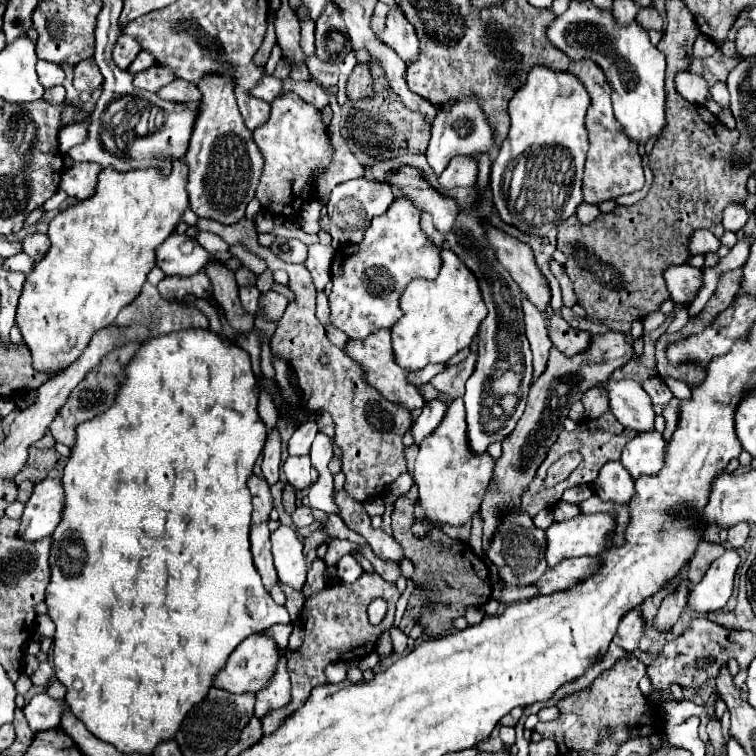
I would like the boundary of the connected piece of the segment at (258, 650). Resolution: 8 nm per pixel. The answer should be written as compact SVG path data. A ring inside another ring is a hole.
M252 634L250 638L246 638L228 658L226 668L216 676L214 686L230 692L230 694L244 694L244 692L258 692L262 688L268 686L270 678L276 672L276 664L280 660L280 652L278 646L274 642L274 638L270 638L268 634Z

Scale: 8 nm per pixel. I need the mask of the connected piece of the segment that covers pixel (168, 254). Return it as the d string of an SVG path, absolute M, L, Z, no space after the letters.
M172 234L158 248L158 268L162 268L166 276L192 276L200 272L208 260L210 254L194 238L184 234Z

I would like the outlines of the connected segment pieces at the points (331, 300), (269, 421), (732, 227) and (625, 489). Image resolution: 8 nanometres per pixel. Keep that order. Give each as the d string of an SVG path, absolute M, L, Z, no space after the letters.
M396 198L390 204L390 210L378 218L374 218L358 244L346 244L340 246L334 254L330 276L332 276L332 292L328 294L328 304L330 304L330 322L338 330L342 330L348 338L362 340L370 336L374 330L380 328L390 328L398 318L402 316L402 310L398 306L398 298L402 290L408 286L412 278L436 278L438 270L442 266L440 258L440 248L430 242L430 238L422 232L420 228L420 214L422 210L410 200L410 198Z
M261 390L259 393L258 414L260 414L260 420L262 420L264 426L266 426L266 436L268 436L270 430L272 430L272 426L274 426L276 420L278 420L278 412L276 412L276 408L274 408L274 404L272 404L272 400L268 398L265 390Z
M730 204L726 210L724 210L724 230L730 230L730 232L738 232L744 228L748 220L748 214L744 210L744 204Z
M606 462L600 468L592 488L604 502L628 504L634 496L634 478L624 470L620 462Z

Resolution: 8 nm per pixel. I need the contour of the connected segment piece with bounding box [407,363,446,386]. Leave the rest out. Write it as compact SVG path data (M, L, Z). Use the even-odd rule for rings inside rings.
M445 363L428 364L422 370L410 373L407 377L407 380L413 385L420 386L428 383L436 374L445 370L445 368Z

